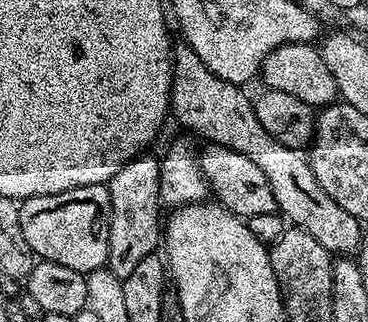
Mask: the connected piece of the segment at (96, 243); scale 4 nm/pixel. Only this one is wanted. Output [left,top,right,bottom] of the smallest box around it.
[19,184,111,274]

